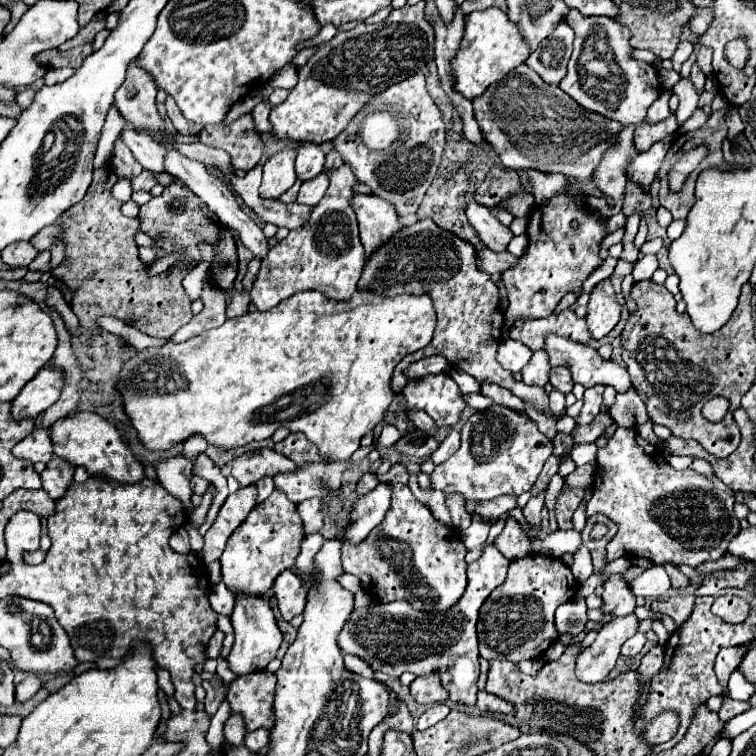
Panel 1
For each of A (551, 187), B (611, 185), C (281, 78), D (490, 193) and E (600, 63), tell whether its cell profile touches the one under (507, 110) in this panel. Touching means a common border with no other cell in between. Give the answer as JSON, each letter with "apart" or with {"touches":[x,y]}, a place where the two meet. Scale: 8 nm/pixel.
{"A":{"touches":[550,172]},"B":{"touches":[604,153]},"C":"apart","D":{"touches":[509,168]},"E":{"touches":[588,110]}}

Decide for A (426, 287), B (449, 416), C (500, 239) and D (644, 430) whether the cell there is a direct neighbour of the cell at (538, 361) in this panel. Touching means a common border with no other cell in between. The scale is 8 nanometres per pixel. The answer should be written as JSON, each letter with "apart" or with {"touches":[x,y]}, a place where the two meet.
{"A":{"touches":[531,384]},"B":"apart","C":"apart","D":"apart"}

